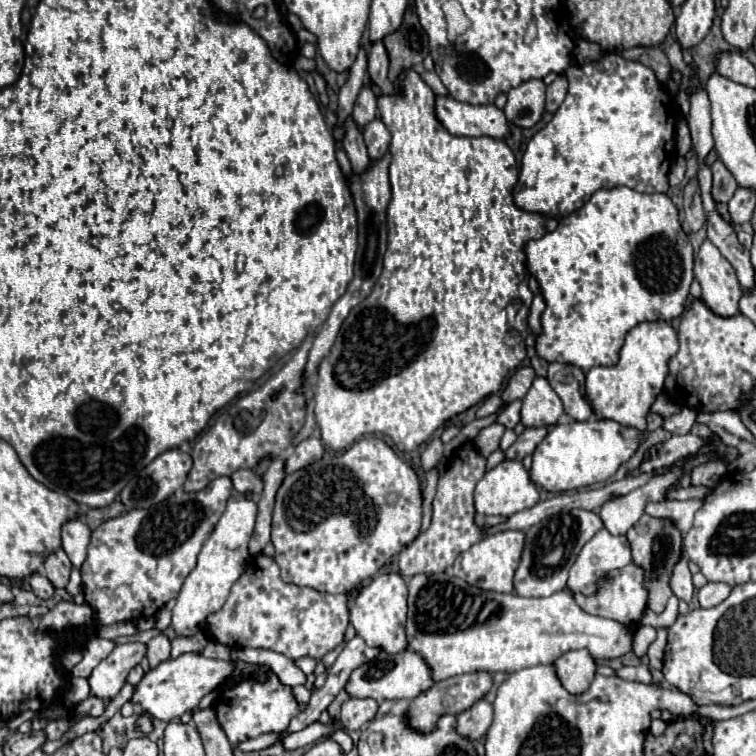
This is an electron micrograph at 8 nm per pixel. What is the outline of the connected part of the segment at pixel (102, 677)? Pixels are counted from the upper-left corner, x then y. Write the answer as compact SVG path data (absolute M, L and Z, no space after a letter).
M128 642L122 646L116 646L108 658L104 658L88 678L92 696L100 698L114 698L120 688L126 684L128 672L140 664L140 660L146 656L146 644L142 642Z

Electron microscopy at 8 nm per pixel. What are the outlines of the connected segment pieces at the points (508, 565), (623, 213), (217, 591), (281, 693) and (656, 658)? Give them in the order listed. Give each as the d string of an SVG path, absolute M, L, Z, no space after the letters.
M502 530L496 532L482 542L474 544L468 552L462 552L452 570L456 576L466 580L468 584L482 588L482 590L492 590L492 592L514 592L514 572L520 564L522 550L524 550L526 536L522 530Z
M612 188L596 192L588 204L562 220L562 224L540 240L530 240L524 248L530 274L540 282L546 310L542 314L542 334L536 352L548 362L576 364L588 372L594 366L612 366L624 336L640 322L666 320L684 312L692 284L692 244L684 234L678 208L666 194L642 194L632 188Z
M236 494L230 496L220 522L210 534L210 540L214 546L202 546L198 554L198 564L184 580L184 586L176 598L176 606L172 608L172 628L176 630L176 634L192 636L200 632L206 616L222 608L232 584L240 578L240 574L244 572L244 566L250 562L248 542L254 532L256 514L258 514L256 502L248 500L246 496L240 496L240 498Z
M268 674L266 682L258 682L254 678L242 680L232 688L226 688L214 704L216 718L224 728L232 746L246 742L250 738L258 738L264 732L286 732L292 716L298 712L298 702L292 696L292 688L278 682L274 674Z
M668 628L658 630L656 640L648 648L647 655L650 660L650 668L657 670L662 670L663 668L668 631Z

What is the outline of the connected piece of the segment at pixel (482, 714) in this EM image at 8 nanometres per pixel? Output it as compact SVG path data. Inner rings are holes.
M480 698L468 710L458 714L458 732L462 736L468 736L468 740L478 740L490 728L492 716L494 716L492 704L486 698Z

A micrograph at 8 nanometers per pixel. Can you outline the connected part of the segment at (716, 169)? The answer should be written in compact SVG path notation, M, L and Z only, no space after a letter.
M716 160L712 164L712 174L714 174L714 186L712 186L712 196L716 202L728 202L732 198L732 194L738 188L736 178L732 176L732 172L724 166L722 160Z

